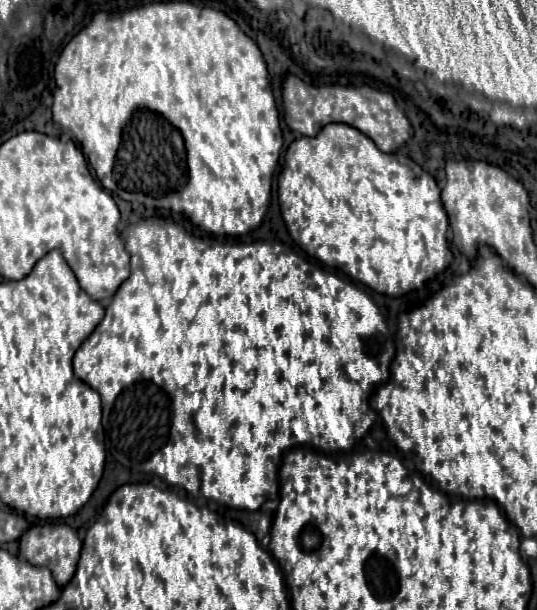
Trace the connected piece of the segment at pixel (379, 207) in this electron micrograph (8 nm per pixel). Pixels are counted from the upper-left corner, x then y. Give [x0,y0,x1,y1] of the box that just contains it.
[278,124,454,298]

